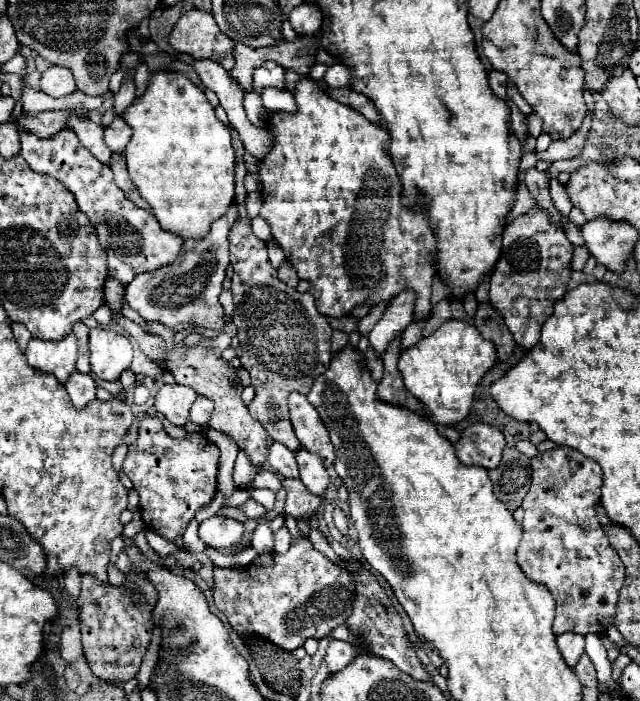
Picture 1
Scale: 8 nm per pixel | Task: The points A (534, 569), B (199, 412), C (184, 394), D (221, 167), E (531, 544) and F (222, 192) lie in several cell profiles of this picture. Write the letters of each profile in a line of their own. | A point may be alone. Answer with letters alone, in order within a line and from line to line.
A E
B
C
D F

